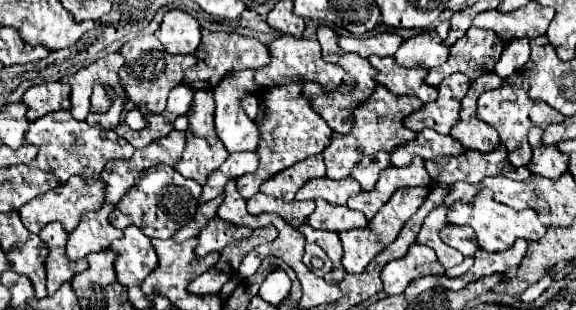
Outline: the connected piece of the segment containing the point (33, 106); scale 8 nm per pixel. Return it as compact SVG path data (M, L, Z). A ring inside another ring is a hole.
M66 83L34 85L24 93L22 101L28 105L28 119L36 121L46 113L70 109L70 85Z

